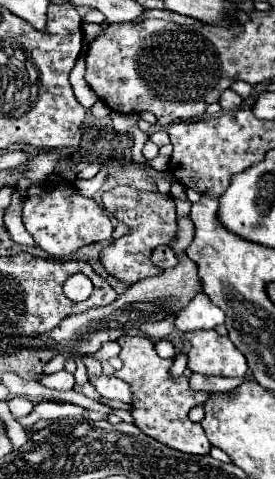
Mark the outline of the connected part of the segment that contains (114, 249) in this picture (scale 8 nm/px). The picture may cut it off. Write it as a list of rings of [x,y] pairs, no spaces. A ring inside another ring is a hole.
[[[115,187],[103,193],[103,209],[119,223],[125,223],[129,227],[129,233],[125,237],[117,239],[115,243],[103,249],[101,253],[103,267],[125,283],[135,283],[159,275],[161,269],[153,267],[151,253],[155,247],[169,245],[177,239],[177,213],[173,199],[169,195],[139,191],[135,187]]]

